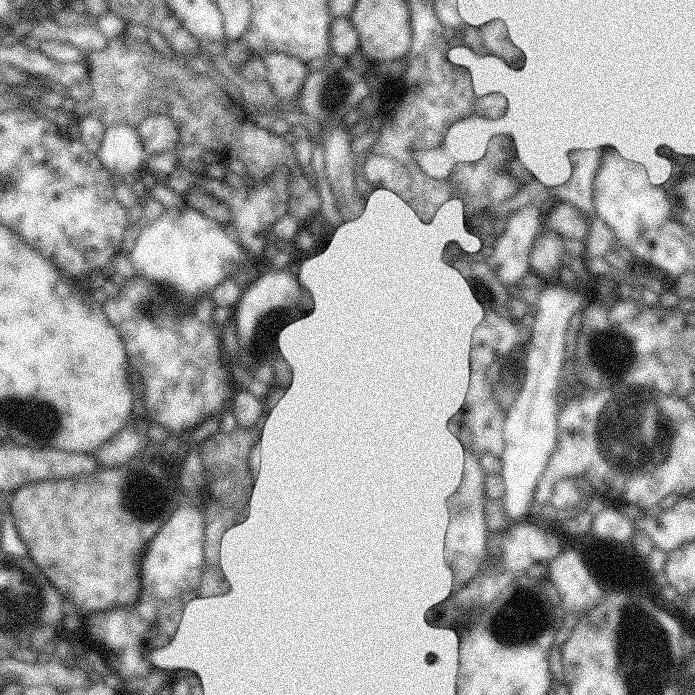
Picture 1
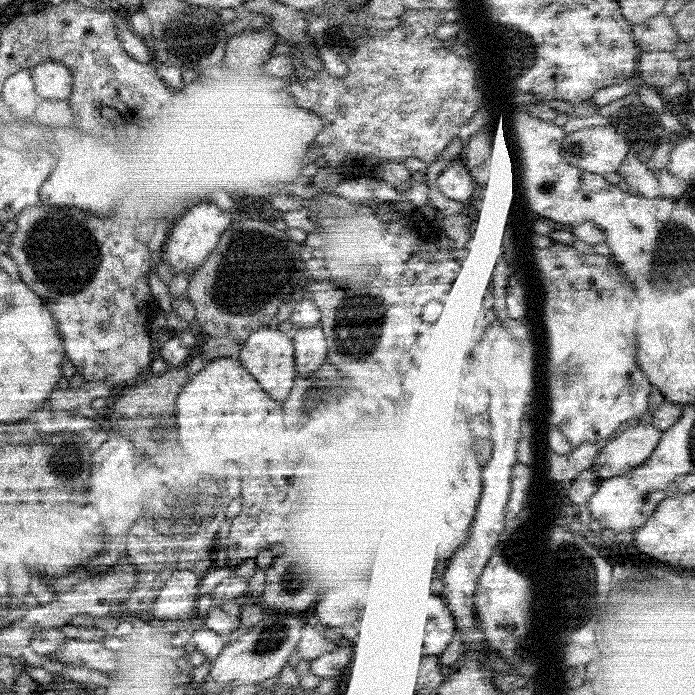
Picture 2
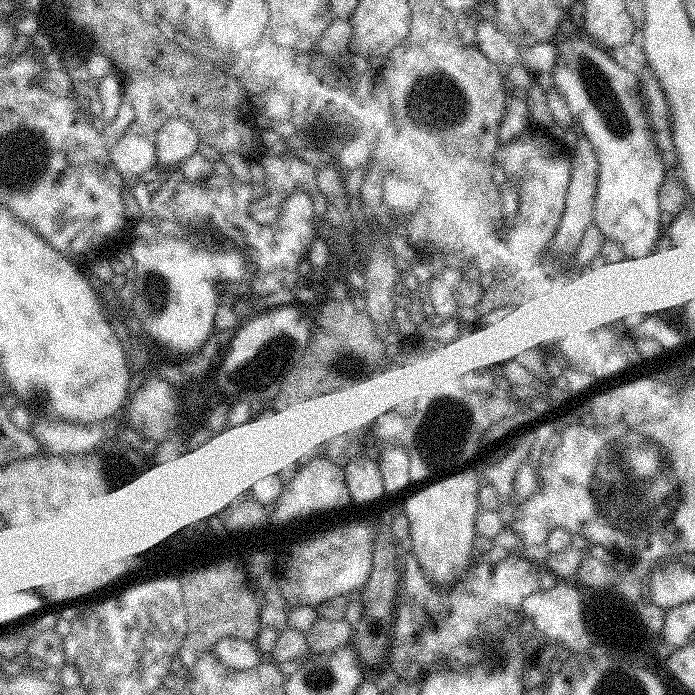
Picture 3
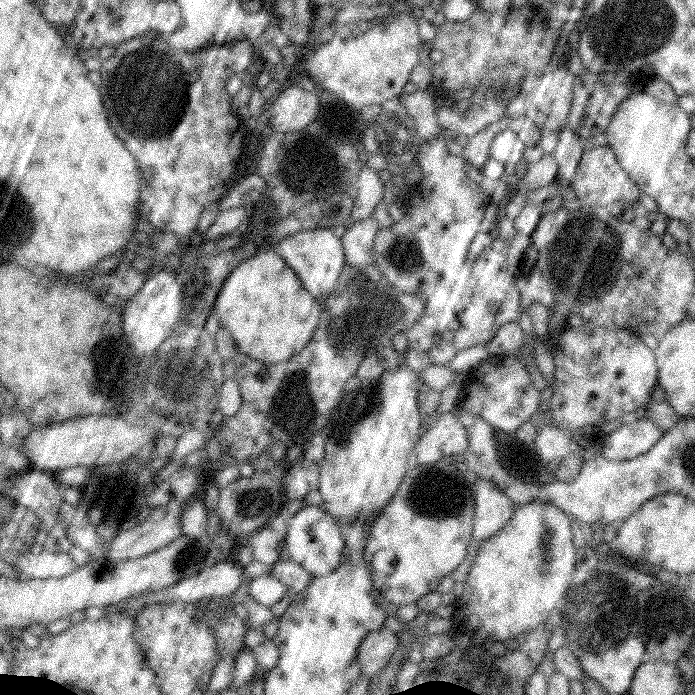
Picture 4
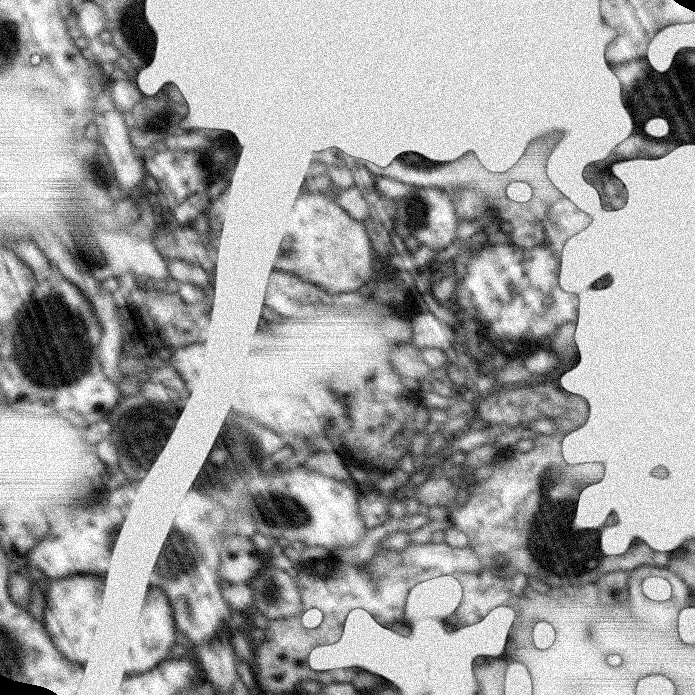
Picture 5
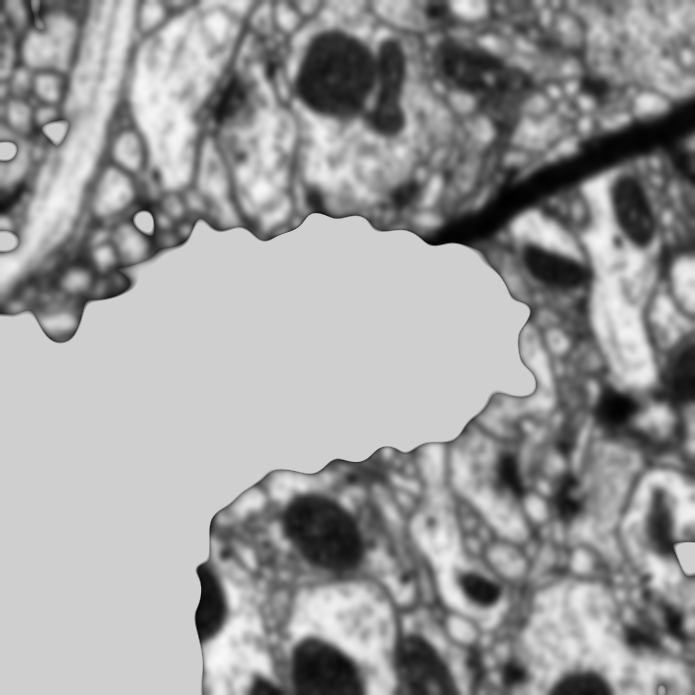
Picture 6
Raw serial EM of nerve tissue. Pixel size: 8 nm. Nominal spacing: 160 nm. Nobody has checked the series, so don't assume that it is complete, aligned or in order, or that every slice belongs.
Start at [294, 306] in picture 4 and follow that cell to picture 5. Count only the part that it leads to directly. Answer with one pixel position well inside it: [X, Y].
[310, 238]

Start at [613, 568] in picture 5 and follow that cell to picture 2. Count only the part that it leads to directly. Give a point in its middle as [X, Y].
[409, 96]

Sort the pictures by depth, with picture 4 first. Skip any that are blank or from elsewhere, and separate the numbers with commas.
4, 2, 1, 3, 6, 5

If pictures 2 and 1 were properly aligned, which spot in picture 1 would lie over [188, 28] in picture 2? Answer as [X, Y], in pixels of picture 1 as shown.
[297, 79]

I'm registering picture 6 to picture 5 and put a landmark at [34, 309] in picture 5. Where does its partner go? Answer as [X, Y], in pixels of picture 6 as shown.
[347, 572]

